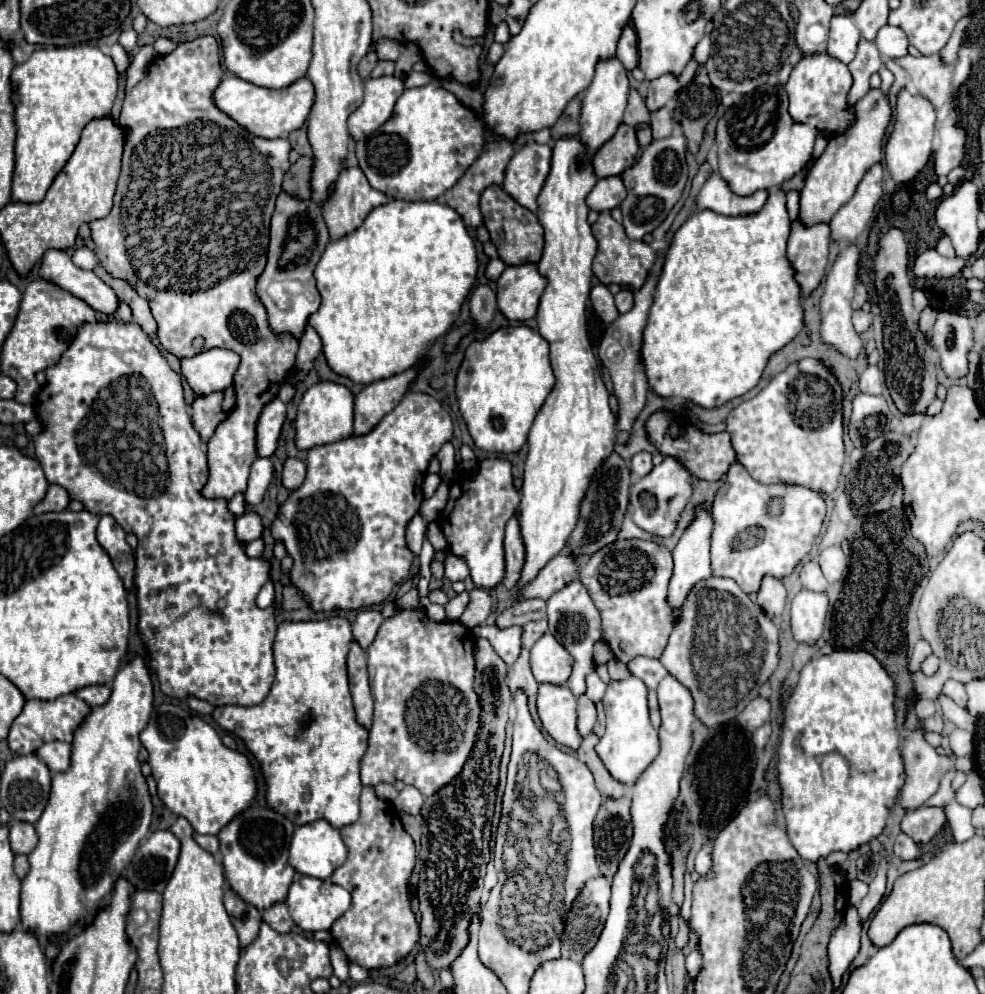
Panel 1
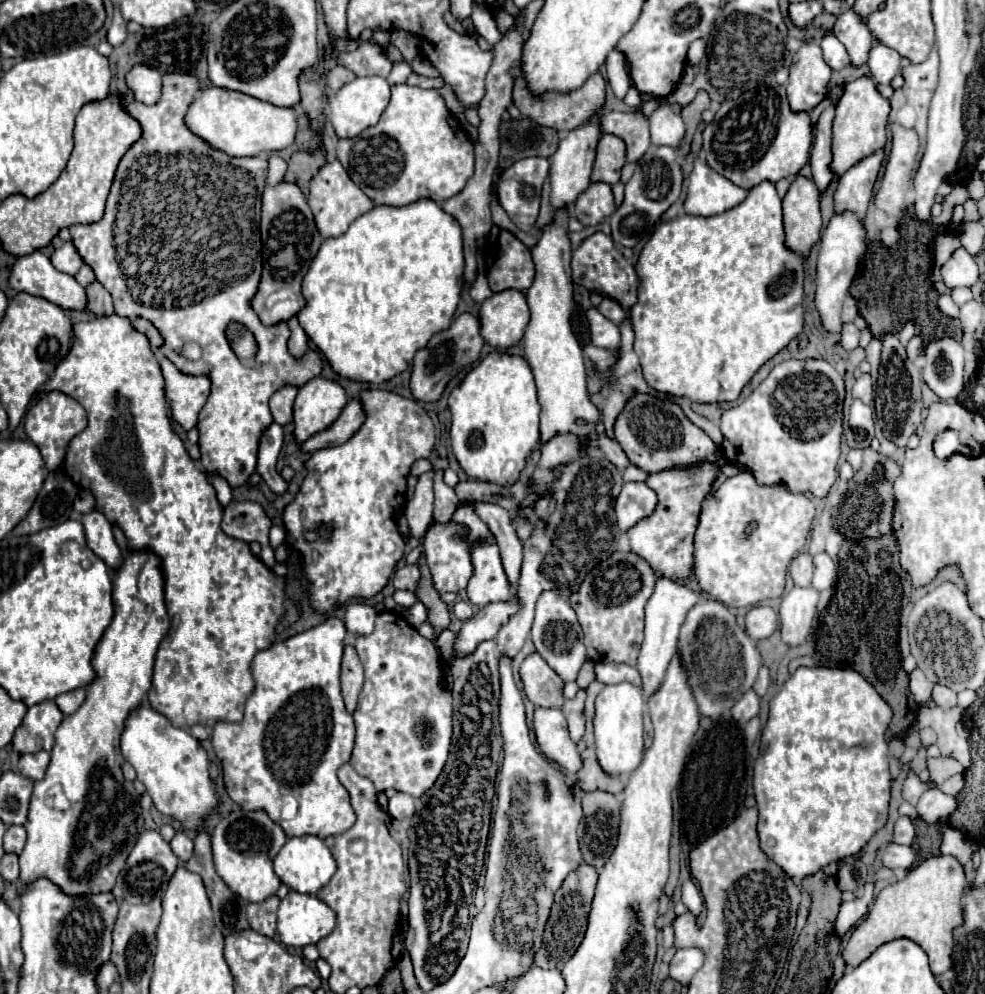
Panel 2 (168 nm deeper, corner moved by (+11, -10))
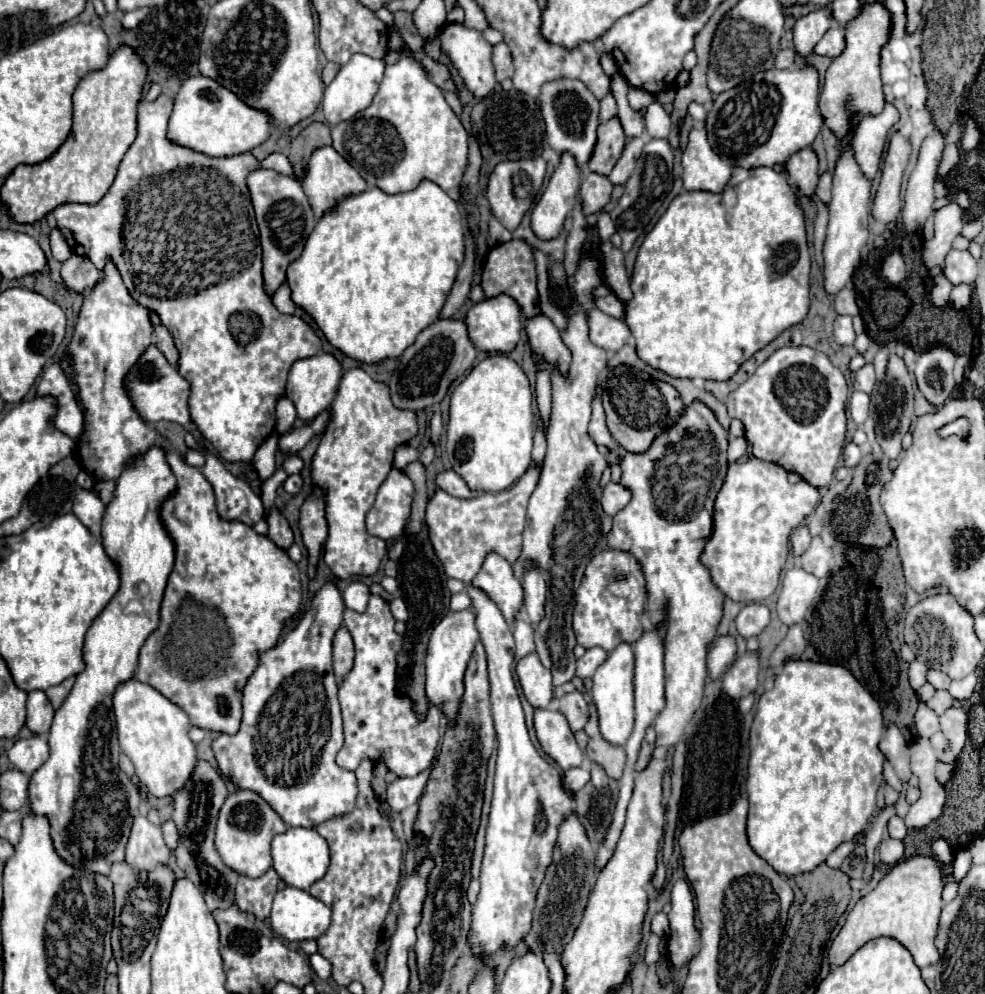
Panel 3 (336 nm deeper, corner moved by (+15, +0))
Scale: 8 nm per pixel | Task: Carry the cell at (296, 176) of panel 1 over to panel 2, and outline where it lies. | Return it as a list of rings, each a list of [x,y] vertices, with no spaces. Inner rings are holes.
[[[318,148],[314,152],[294,152],[288,160],[288,172],[284,182],[294,182],[308,196],[310,178],[326,164],[326,150]]]

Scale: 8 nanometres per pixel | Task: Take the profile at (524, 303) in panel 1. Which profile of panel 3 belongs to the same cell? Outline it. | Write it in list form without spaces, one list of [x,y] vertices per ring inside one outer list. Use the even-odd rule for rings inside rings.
[[[498,294],[474,304],[466,314],[466,324],[478,350],[506,354],[520,340],[522,310],[514,298]]]

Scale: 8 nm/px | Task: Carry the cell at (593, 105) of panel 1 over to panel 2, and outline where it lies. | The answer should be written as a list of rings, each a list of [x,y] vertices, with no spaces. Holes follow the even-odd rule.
[[[594,118],[594,122],[588,122],[584,126],[570,130],[568,136],[564,140],[560,140],[560,146],[558,146],[556,154],[552,156],[552,164],[550,164],[550,186],[552,186],[550,206],[554,210],[570,208],[576,202],[576,198],[590,186],[590,172],[592,172],[600,136],[602,136],[602,132],[598,128],[598,118]]]

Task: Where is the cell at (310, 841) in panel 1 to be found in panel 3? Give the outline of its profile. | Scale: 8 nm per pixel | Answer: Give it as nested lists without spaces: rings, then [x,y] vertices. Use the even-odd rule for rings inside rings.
[[[288,828],[272,840],[272,860],[278,876],[294,888],[308,890],[316,880],[320,880],[330,866],[330,852],[326,840],[314,828]]]

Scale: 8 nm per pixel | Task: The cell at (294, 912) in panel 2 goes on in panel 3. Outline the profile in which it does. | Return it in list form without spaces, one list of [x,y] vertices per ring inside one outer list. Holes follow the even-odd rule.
[[[286,886],[274,898],[270,924],[276,934],[290,942],[318,938],[330,924],[330,906],[306,890]]]

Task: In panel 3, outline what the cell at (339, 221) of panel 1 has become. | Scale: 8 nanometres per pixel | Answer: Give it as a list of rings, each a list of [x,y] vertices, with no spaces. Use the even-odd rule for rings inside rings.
[[[324,146],[324,148],[318,148],[310,162],[308,162],[308,170],[306,170],[306,176],[302,180],[302,186],[304,186],[304,194],[314,210],[314,216],[320,220],[320,216],[324,216],[328,210],[336,208],[336,204],[340,204],[340,200],[348,198],[348,196],[354,196],[354,194],[360,194],[366,190],[366,182],[362,180],[362,176],[332,148],[332,146]]]

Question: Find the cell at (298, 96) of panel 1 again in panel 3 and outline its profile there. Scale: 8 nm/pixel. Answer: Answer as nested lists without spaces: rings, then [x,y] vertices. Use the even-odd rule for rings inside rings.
[[[194,76],[192,80],[186,80],[182,84],[176,96],[168,124],[168,138],[208,156],[234,156],[250,152],[252,148],[266,142],[270,138],[272,126],[274,122],[268,112],[248,106],[234,92],[212,78]]]

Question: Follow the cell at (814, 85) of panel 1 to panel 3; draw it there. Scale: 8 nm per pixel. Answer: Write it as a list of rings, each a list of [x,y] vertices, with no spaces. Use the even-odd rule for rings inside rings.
[[[828,8],[814,10],[794,24],[794,46],[800,56],[810,56],[814,52],[814,46],[824,36],[824,32],[832,26],[832,16]]]

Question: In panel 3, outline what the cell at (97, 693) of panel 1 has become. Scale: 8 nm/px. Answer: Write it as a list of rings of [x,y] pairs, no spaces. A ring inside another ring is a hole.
[[[70,676],[70,678],[66,678],[64,682],[60,682],[60,684],[56,684],[56,686],[50,686],[50,688],[46,690],[46,696],[48,696],[48,700],[52,702],[54,708],[60,708],[60,704],[62,704],[62,702],[66,700],[66,696],[70,694],[72,686],[74,686],[74,678]]]

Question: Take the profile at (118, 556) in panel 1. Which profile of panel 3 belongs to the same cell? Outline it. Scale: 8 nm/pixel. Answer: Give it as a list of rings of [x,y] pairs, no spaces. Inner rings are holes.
[[[80,490],[74,498],[74,514],[80,518],[80,522],[100,540],[100,530],[102,530],[102,518],[104,518],[106,506],[98,498],[96,492],[92,490]]]

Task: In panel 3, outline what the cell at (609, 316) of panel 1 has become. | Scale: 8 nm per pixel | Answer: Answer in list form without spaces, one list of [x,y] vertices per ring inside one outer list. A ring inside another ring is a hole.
[[[592,308],[588,312],[588,326],[590,326],[590,340],[596,346],[604,348],[606,352],[620,350],[630,338],[630,330],[626,328],[624,320],[608,316],[598,308]]]

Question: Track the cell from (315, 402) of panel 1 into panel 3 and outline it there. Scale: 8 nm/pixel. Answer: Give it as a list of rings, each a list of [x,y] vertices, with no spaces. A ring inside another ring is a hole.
[[[316,354],[312,358],[304,358],[298,360],[288,374],[288,384],[286,384],[286,396],[294,402],[298,418],[304,422],[310,422],[312,418],[316,418],[322,410],[326,410],[334,398],[336,398],[336,390],[342,378],[342,366],[338,364],[338,360],[332,354]]]

